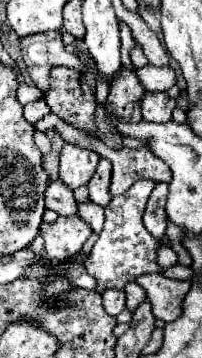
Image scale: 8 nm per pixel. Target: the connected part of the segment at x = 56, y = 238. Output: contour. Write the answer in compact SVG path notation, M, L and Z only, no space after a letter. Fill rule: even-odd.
M59 216L55 224L41 224L41 236L45 240L45 258L65 262L81 252L81 246L91 236L91 226L81 216Z

